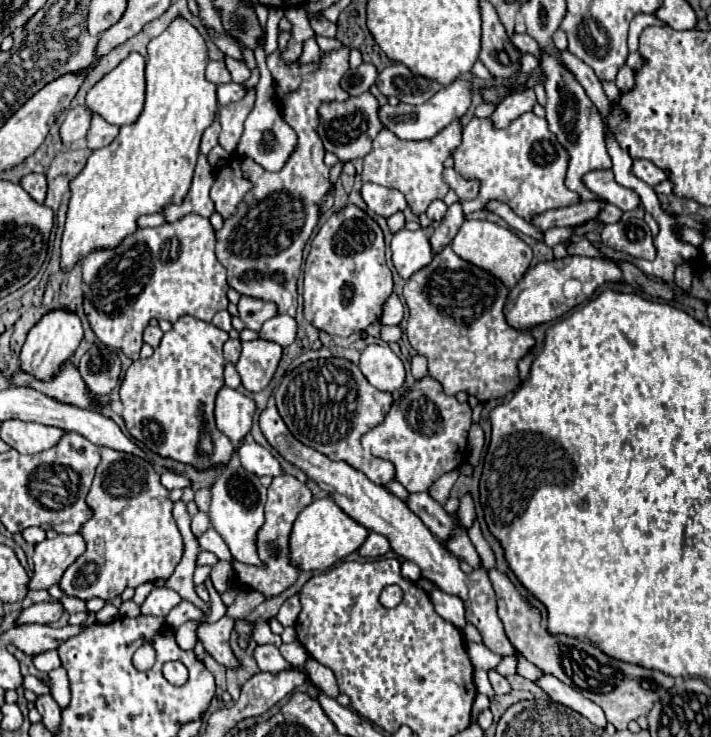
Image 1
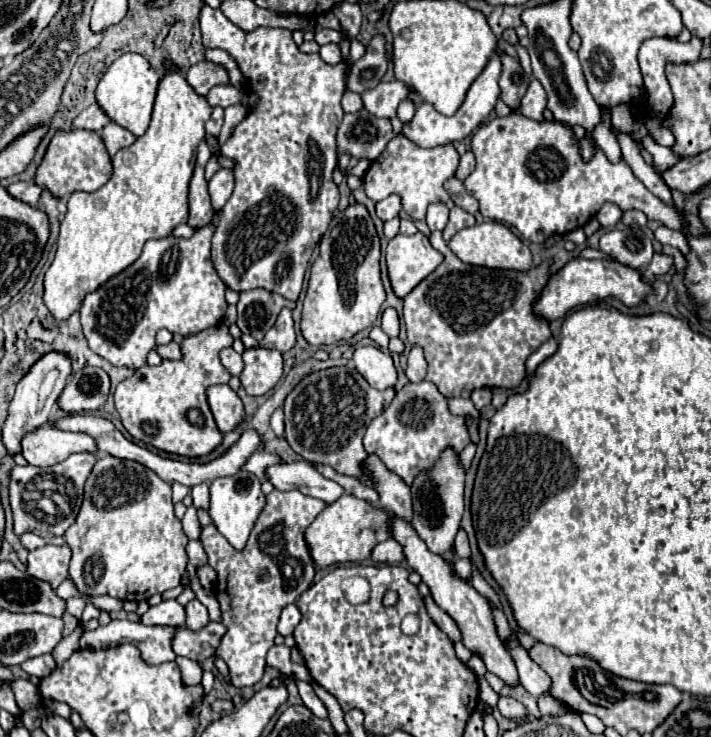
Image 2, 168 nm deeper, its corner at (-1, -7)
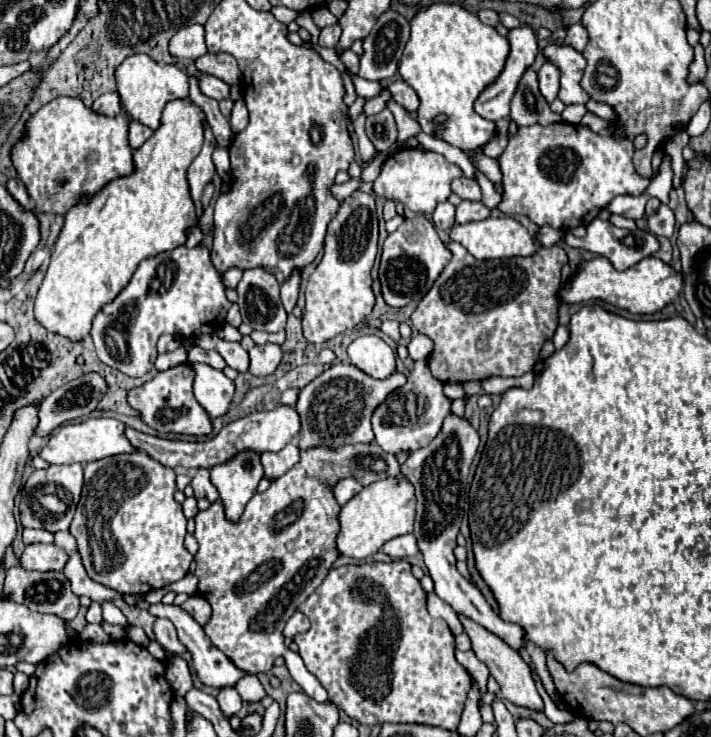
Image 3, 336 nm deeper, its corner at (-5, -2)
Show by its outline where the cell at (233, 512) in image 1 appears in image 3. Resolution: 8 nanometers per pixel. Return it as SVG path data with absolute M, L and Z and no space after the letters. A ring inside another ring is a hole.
M241 451L229 463L219 463L211 469L211 483L217 487L221 501L225 503L225 515L237 521L253 497L259 481L263 479L261 453Z

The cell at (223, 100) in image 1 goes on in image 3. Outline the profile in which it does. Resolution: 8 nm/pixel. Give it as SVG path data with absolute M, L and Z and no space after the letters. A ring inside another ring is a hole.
M193 61L187 65L187 75L189 75L189 77L195 77L195 79L199 81L199 91L201 91L203 95L213 97L213 99L217 99L217 101L229 97L229 85L227 85L225 81L213 77L213 75L199 73L199 71L195 69L195 63L193 63Z

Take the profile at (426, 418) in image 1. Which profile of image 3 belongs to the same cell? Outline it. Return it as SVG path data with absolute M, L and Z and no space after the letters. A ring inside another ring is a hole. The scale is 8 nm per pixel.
M415 361L415 367L409 373L407 383L397 391L389 393L387 399L371 415L375 443L383 451L393 455L405 449L413 453L421 447L427 447L435 439L435 435L441 431L443 419L449 413L451 413L451 401L443 395L443 383L431 375L427 361Z

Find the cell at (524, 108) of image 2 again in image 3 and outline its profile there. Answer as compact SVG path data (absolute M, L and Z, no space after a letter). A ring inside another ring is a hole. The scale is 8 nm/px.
M547 61L547 63L537 71L537 75L539 75L541 95L551 103L551 101L557 97L557 93L559 93L561 71L559 71L559 67L557 67L555 63L549 63L549 61Z

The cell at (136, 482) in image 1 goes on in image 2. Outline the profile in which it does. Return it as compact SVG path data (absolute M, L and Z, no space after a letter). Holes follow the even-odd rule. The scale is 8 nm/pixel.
M101 454L85 482L85 498L75 524L65 532L73 550L69 578L83 596L113 596L119 600L147 600L181 584L187 564L187 536L173 514L171 484L133 460Z

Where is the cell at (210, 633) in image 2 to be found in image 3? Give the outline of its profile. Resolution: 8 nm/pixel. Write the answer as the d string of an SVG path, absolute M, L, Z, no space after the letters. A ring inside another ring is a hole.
M157 619L153 623L153 633L155 633L155 639L169 651L169 653L183 653L187 651L181 641L177 639L177 631L173 627L173 623L169 619Z

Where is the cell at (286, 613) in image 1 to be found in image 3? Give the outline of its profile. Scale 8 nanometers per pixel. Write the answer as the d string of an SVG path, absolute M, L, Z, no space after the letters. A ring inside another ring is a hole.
M297 611L289 621L287 621L287 625L285 625L285 631L283 631L283 635L285 637L295 637L297 633L305 633L307 629L311 627L311 623L309 623L309 619L301 613L301 611Z

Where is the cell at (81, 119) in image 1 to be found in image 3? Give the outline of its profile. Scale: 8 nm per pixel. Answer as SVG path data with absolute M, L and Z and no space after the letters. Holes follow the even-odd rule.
M117 91L103 93L101 97L97 97L95 103L93 103L93 111L103 113L103 115L109 115L109 117L115 117L117 113L121 113L123 107L121 107L121 99L119 99Z

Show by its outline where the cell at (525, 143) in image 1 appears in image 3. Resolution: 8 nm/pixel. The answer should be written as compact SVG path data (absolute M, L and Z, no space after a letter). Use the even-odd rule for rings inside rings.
M553 123L547 127L531 125L519 127L517 135L509 135L509 145L499 157L503 171L503 201L499 209L503 213L527 215L535 225L551 225L555 229L573 229L575 225L587 225L593 221L613 197L617 195L641 195L649 179L637 175L633 167L633 143L629 139L613 139L593 133L589 127L571 123Z

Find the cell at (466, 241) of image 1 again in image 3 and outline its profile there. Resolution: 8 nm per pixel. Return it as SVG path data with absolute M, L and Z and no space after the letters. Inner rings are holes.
M487 217L483 221L455 225L451 229L451 239L461 243L475 259L505 259L505 257L527 257L535 253L535 239L527 229L513 217Z

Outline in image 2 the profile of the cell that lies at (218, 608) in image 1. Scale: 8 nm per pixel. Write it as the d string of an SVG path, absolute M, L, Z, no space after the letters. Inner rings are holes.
M203 566L203 568L197 570L197 574L199 574L199 582L201 582L201 586L205 590L213 590L215 588L215 584L217 584L217 572L213 572L213 568Z

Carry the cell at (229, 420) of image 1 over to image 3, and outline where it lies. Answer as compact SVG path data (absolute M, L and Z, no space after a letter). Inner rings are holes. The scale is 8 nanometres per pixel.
M191 363L195 371L193 379L193 395L199 405L209 413L209 417L221 417L229 411L231 399L235 393L235 385L223 371L217 371L205 363Z

